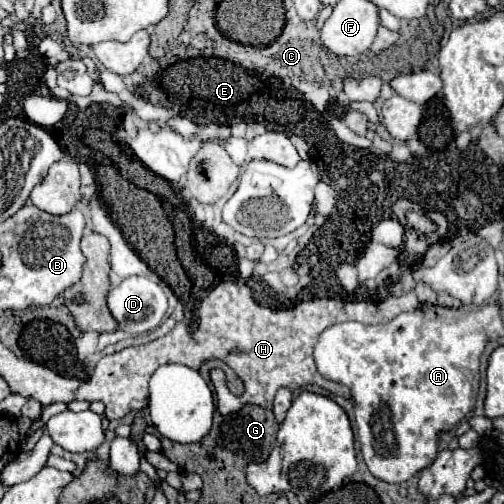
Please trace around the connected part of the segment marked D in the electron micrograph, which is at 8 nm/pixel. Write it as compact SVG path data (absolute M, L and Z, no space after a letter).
M130 276L108 294L108 308L120 328L130 334L154 330L166 310L168 298L164 290L142 276Z

